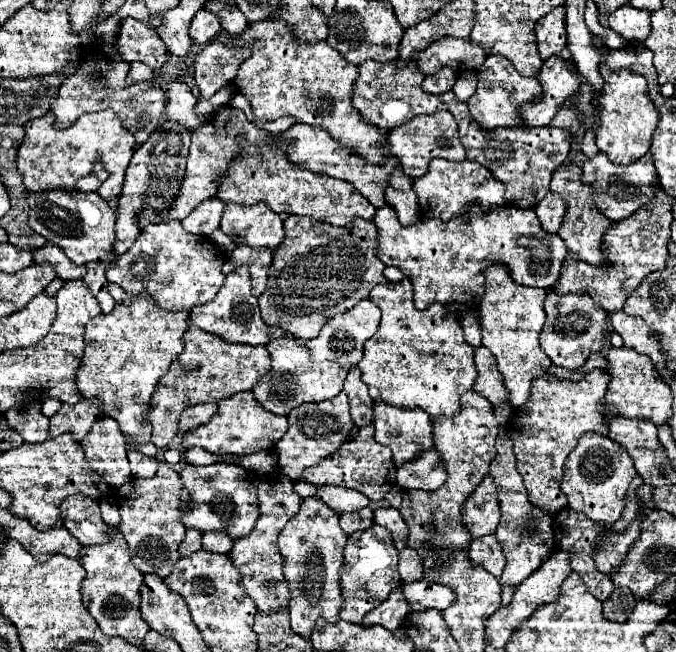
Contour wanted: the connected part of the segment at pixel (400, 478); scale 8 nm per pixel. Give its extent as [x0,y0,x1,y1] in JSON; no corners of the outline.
[397,450,447,490]

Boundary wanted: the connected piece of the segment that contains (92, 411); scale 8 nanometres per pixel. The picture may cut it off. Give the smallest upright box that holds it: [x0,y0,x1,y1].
[49,400,97,442]

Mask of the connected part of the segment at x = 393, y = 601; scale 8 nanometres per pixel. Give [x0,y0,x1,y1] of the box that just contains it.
[362,586,409,630]

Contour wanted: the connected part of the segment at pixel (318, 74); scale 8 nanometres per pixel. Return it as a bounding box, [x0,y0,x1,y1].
[217,20,389,166]

